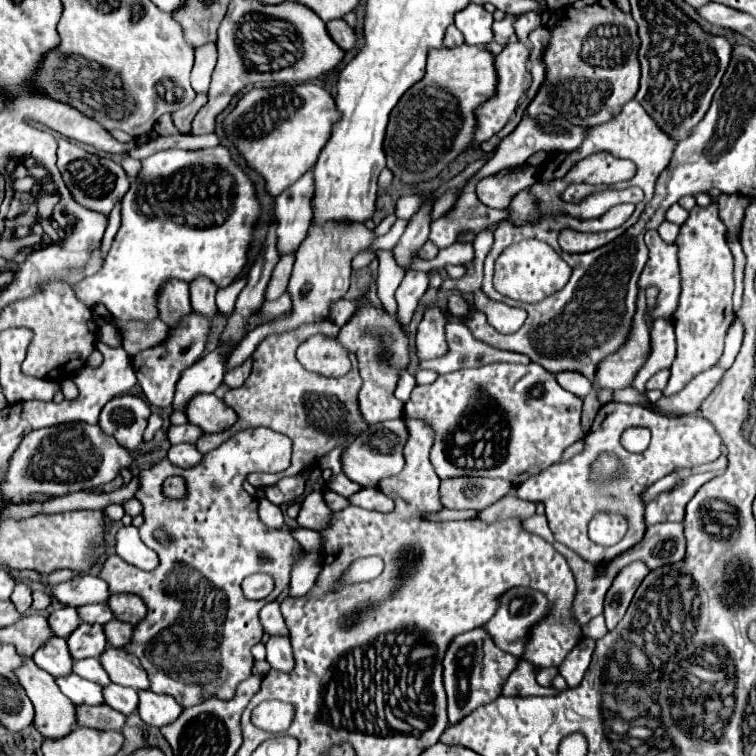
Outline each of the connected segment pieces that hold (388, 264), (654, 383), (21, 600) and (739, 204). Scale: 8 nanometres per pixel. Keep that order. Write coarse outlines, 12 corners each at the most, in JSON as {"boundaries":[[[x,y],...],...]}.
{"boundaries":[[[378,250],[378,298],[396,312],[394,292],[404,278],[390,250]],[[660,370],[646,382],[648,390],[662,390],[670,372]],[[16,584],[10,600],[18,612],[26,612],[32,604],[30,588]],[[720,194],[720,218],[738,236],[744,210],[744,196]]]}

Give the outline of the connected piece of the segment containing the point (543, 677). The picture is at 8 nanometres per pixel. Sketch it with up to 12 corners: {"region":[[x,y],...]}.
{"region":[[542,668],[536,674],[540,686],[550,688],[558,668]]}

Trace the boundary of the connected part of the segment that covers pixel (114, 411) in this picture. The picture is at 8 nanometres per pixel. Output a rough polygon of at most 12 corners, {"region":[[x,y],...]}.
{"region":[[134,394],[114,396],[98,426],[124,448],[142,444],[150,404]]}

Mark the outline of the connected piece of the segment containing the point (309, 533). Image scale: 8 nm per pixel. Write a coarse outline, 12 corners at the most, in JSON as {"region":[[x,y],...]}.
{"region":[[298,528],[294,538],[306,552],[322,554],[320,532]]}

